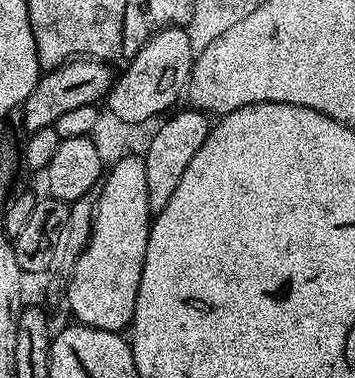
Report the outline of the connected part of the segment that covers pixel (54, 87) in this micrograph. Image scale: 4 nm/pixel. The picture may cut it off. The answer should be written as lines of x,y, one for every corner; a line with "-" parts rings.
77,59
68,61
56,69
47,70
34,87
34,91
30,91
30,95
24,100
22,114
24,113
25,130
33,133
47,125
55,125
58,119
62,119
62,115
66,115
66,111
74,111
74,107
103,102
107,98
108,90
112,88
112,67
103,61

